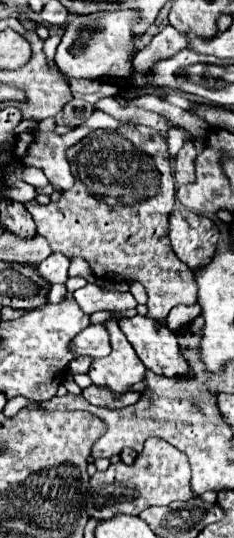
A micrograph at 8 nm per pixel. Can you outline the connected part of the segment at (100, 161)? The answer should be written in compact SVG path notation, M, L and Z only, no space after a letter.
M126 127L122 135L86 137L74 147L70 147L66 155L76 185L64 191L58 203L48 203L48 205L40 205L36 201L26 203L26 209L32 215L38 233L48 239L52 253L62 253L70 259L72 257L86 259L98 279L140 281L148 293L146 317L154 317L156 321L162 321L162 325L166 325L172 307L196 303L196 283L192 271L182 259L178 259L168 237L168 215L170 211L174 211L176 185L174 185L170 159L168 159L166 139L158 131L148 127Z

